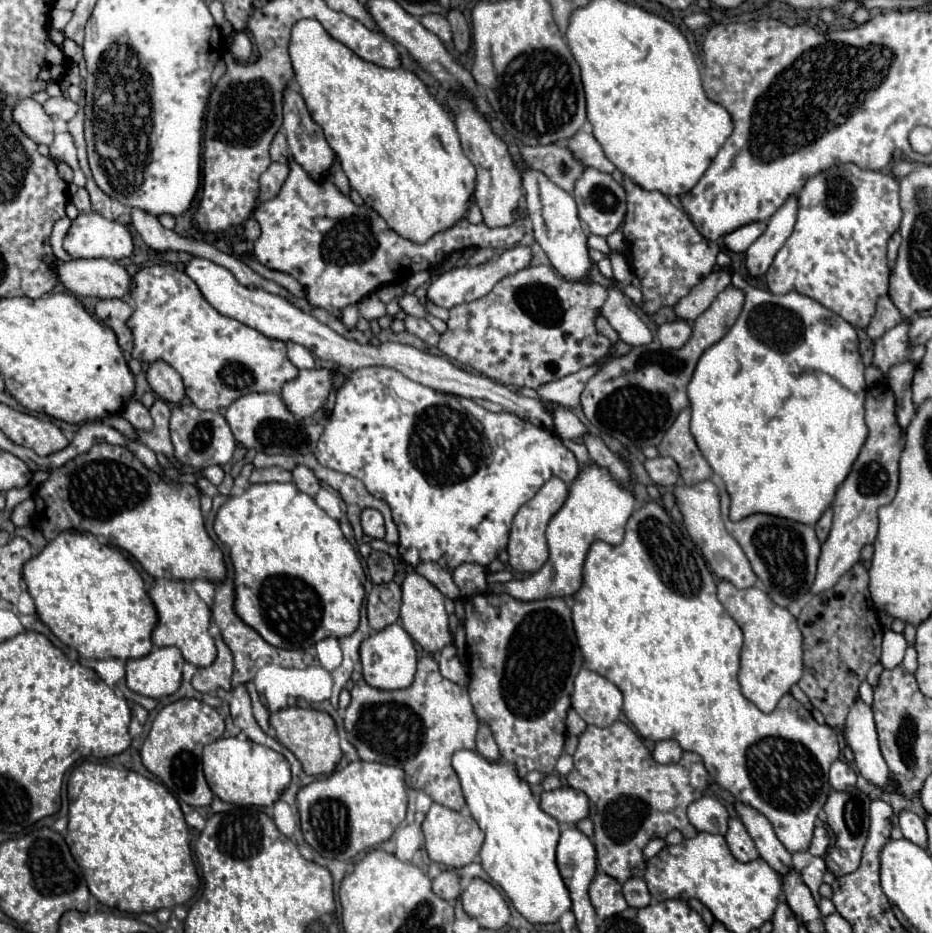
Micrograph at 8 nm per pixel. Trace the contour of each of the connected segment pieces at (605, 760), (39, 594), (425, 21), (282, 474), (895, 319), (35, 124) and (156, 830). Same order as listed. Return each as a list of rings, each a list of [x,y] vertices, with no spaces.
[[[615,721],[603,729],[589,725],[579,735],[573,761],[575,769],[567,775],[567,783],[589,797],[599,865],[619,883],[645,869],[643,847],[651,837],[665,839],[673,829],[683,837],[697,835],[687,819],[687,807],[709,789],[709,773],[697,753],[683,753],[679,763],[659,765],[637,733],[623,721]]]
[[[63,531],[45,549],[29,559],[23,567],[23,579],[27,591],[35,601],[39,619],[53,631],[61,643],[75,649],[83,659],[133,659],[143,657],[151,651],[151,631],[157,623],[157,611],[143,587],[141,575],[135,571],[131,561],[121,555],[121,551],[97,543],[95,535]]]
[[[423,15],[421,25],[435,33],[441,41],[451,41],[451,27],[443,15]]]
[[[267,467],[267,469],[253,469],[249,481],[251,483],[271,483],[271,481],[285,483],[285,481],[291,481],[291,479],[293,479],[293,475],[287,469],[283,469],[283,467]]]
[[[881,297],[881,299],[877,299],[875,315],[873,315],[873,319],[869,321],[869,325],[867,325],[865,331],[867,331],[867,335],[869,335],[871,339],[877,339],[877,337],[881,337],[887,329],[895,327],[899,321],[903,321],[899,309],[891,303],[889,297]]]
[[[19,99],[17,107],[13,107],[13,121],[35,143],[43,143],[43,145],[53,143],[53,121],[37,101]]]
[[[83,761],[73,769],[67,792],[69,820],[65,841],[97,901],[127,913],[155,913],[163,907],[173,909],[183,905],[195,895],[199,877],[191,859],[191,835],[177,799],[161,783],[129,769],[107,767],[104,762]]]

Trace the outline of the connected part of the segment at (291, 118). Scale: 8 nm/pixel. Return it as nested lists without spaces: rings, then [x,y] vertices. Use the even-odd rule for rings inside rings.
[[[291,81],[285,91],[283,91],[283,129],[285,129],[285,135],[287,135],[287,143],[289,143],[289,149],[291,149],[291,155],[293,159],[313,177],[313,179],[321,179],[321,175],[329,173],[333,161],[335,161],[335,153],[333,149],[329,147],[329,143],[325,141],[323,137],[323,131],[321,127],[311,119],[305,103],[303,103],[303,97],[299,93],[299,87],[295,81]]]

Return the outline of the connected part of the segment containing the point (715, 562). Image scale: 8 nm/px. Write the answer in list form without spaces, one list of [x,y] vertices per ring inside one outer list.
[[[703,481],[697,485],[683,485],[683,487],[673,487],[679,511],[683,513],[683,523],[693,539],[693,543],[701,549],[703,557],[707,559],[711,571],[715,577],[725,579],[733,583],[737,589],[749,589],[757,583],[757,577],[749,565],[749,559],[741,551],[739,543],[727,533],[723,521],[721,521],[721,511],[719,511],[719,489],[711,481]]]

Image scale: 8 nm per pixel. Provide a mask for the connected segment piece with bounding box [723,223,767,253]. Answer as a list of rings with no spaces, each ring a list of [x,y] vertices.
[[[749,223],[745,227],[739,227],[737,231],[729,233],[723,237],[723,245],[729,249],[729,251],[735,251],[735,253],[743,253],[747,251],[747,247],[765,231],[765,223]]]

